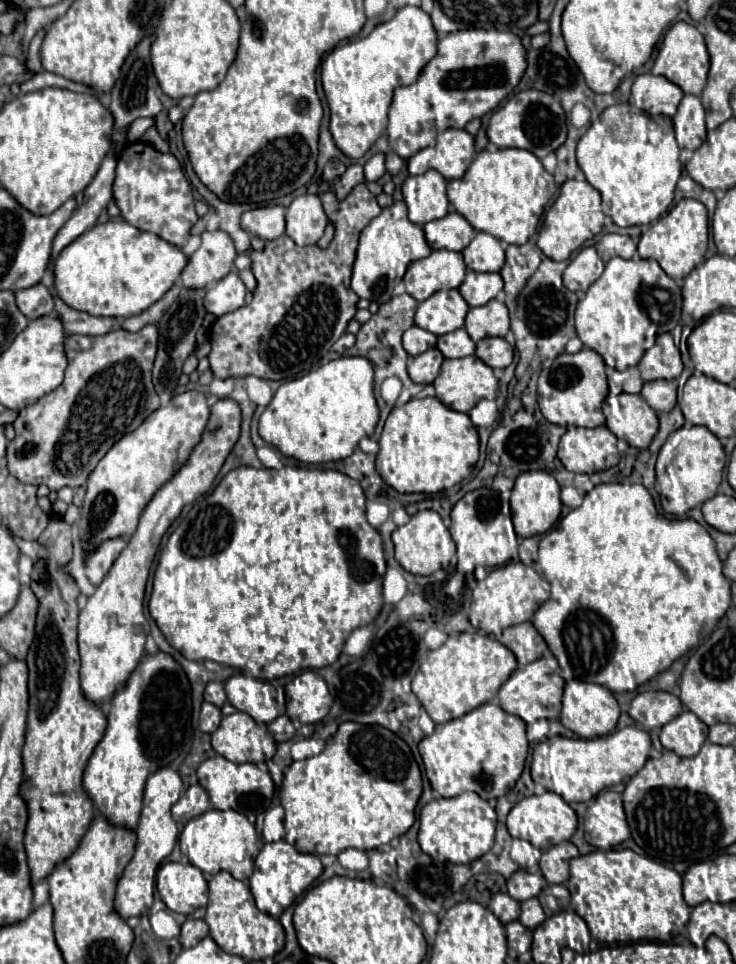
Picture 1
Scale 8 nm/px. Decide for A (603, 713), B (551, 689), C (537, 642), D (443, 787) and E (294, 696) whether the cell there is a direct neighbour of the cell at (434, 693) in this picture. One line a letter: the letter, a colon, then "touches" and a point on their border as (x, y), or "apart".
A: apart
B: touches (504, 682)
C: touches (509, 649)
D: touches (466, 713)
E: apart

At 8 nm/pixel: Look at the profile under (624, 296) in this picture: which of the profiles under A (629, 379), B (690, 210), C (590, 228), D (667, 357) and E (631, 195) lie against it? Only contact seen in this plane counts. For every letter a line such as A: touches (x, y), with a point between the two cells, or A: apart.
A: touches (621, 370)
B: touches (660, 266)
C: apart
D: touches (657, 336)
E: apart

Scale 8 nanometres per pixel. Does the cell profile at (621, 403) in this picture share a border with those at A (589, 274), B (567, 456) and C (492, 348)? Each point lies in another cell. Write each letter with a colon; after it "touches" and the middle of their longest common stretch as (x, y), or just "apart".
A: apart
B: touches (612, 432)
C: apart

